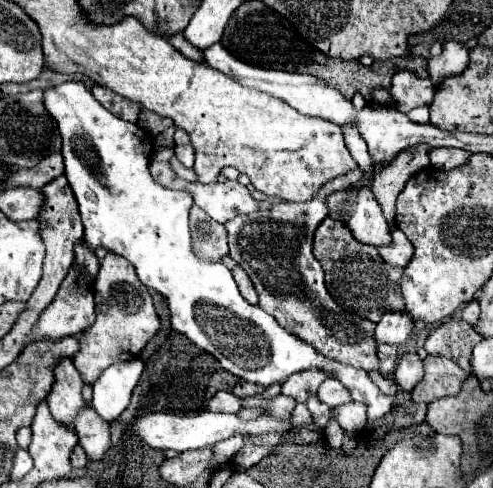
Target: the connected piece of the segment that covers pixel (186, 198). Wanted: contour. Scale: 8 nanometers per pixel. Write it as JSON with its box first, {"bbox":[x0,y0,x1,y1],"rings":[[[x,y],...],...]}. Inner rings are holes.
{"bbox":[44,82,396,420],"rings":[[[64,82],[60,86],[44,90],[44,106],[58,122],[58,130],[62,136],[66,178],[78,200],[79,213],[84,226],[83,239],[92,250],[102,246],[108,252],[128,258],[136,268],[136,274],[142,280],[142,284],[154,288],[168,300],[172,328],[176,332],[186,334],[198,348],[212,354],[222,364],[224,370],[246,382],[272,386],[286,382],[286,378],[296,372],[316,368],[330,372],[350,390],[354,400],[364,402],[368,406],[370,420],[376,420],[384,416],[388,410],[392,410],[396,398],[382,394],[366,370],[356,366],[346,366],[334,358],[326,358],[324,354],[314,350],[314,346],[306,344],[304,340],[296,338],[294,334],[278,326],[278,322],[270,314],[266,314],[260,306],[252,306],[242,298],[230,270],[222,262],[208,262],[206,258],[198,258],[198,254],[194,254],[192,234],[188,226],[188,210],[192,206],[192,198],[188,192],[168,190],[152,180],[148,172],[152,138],[140,126],[126,122],[114,116],[112,112],[104,110],[100,102],[96,102],[92,92],[86,90],[84,84],[80,82]]]}

